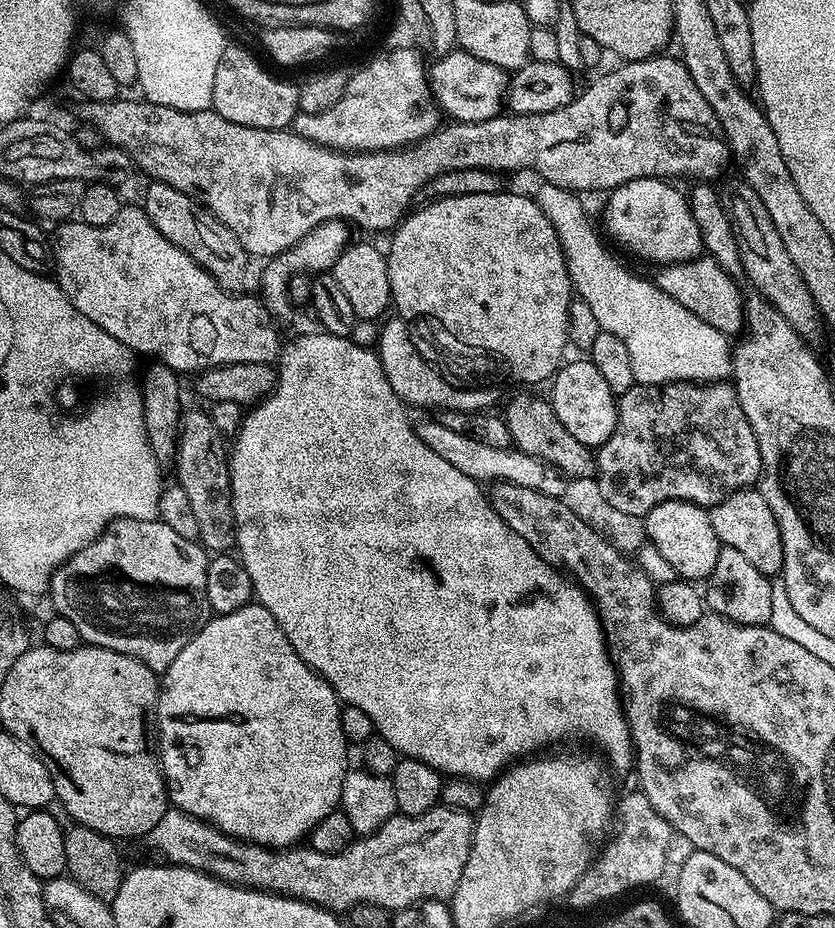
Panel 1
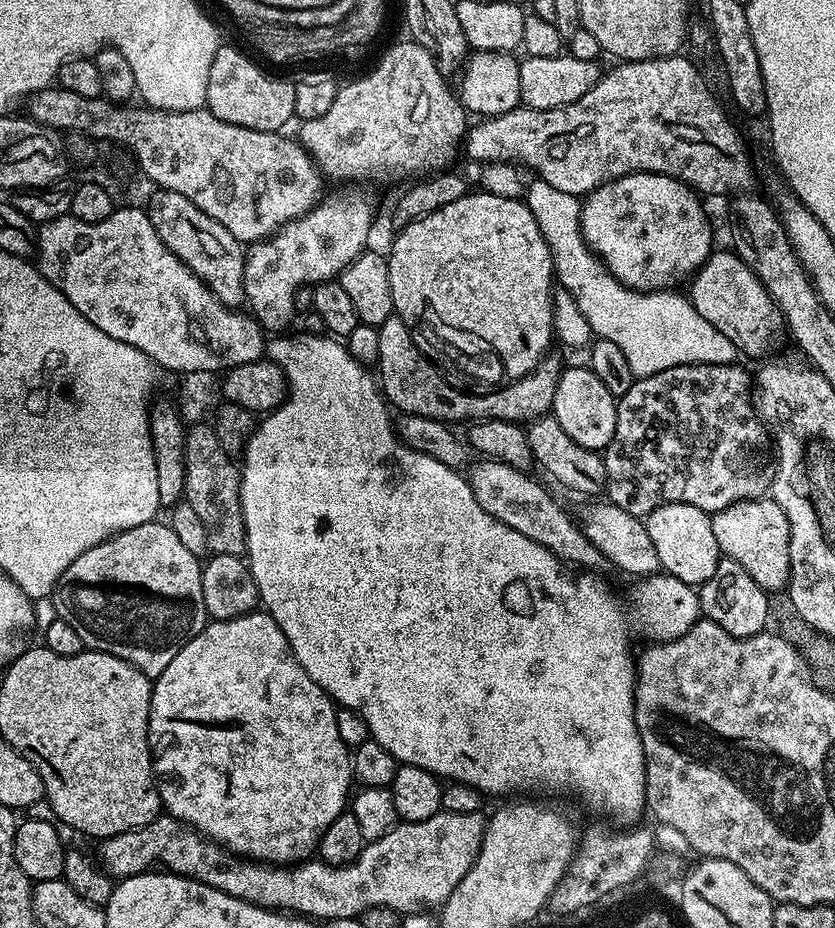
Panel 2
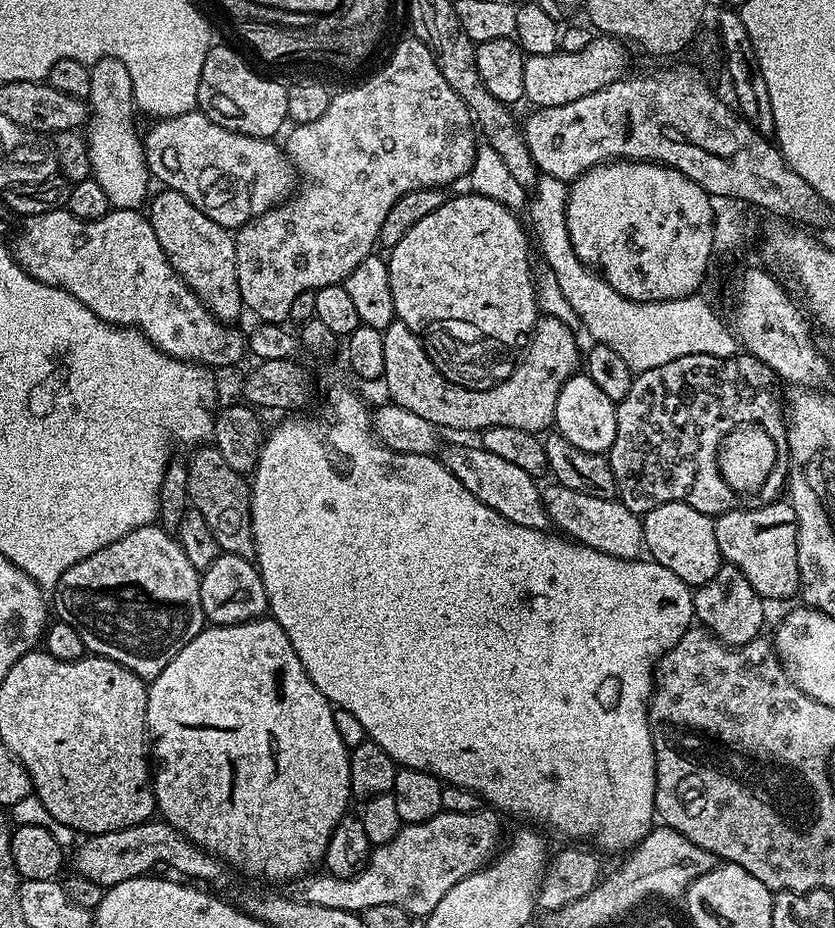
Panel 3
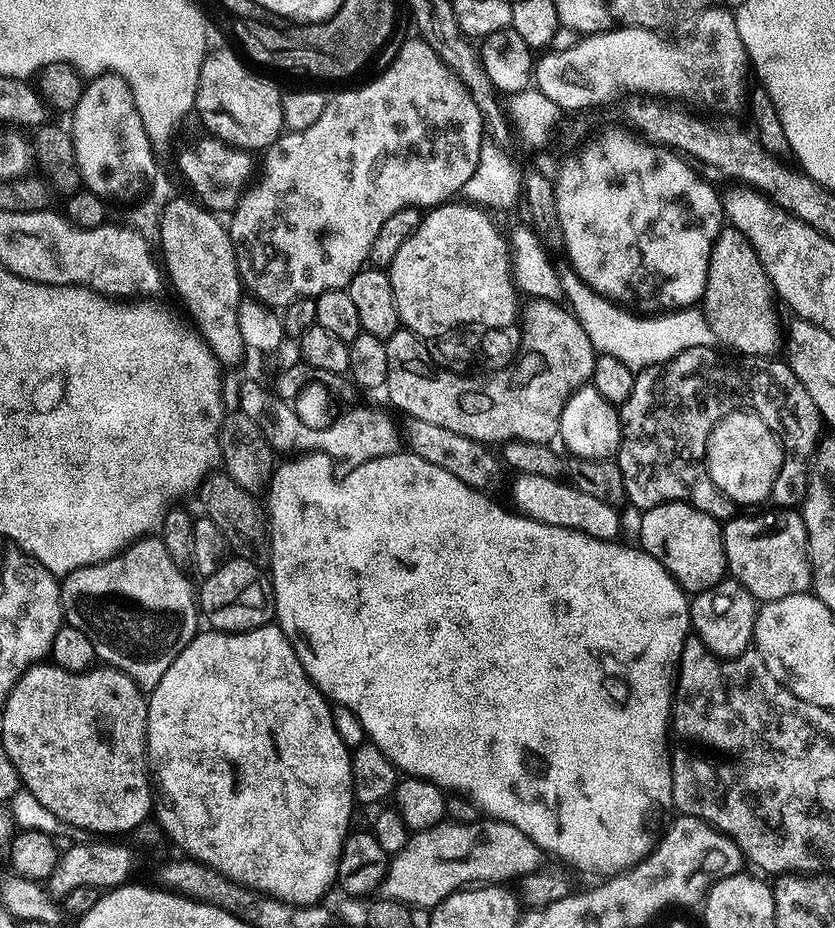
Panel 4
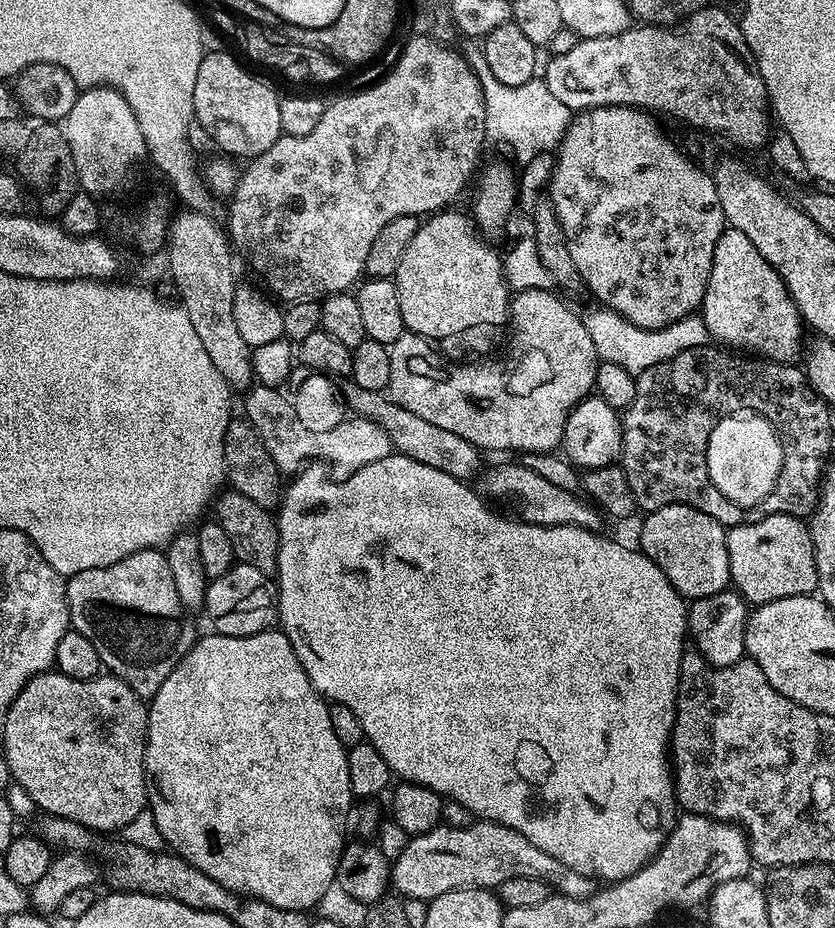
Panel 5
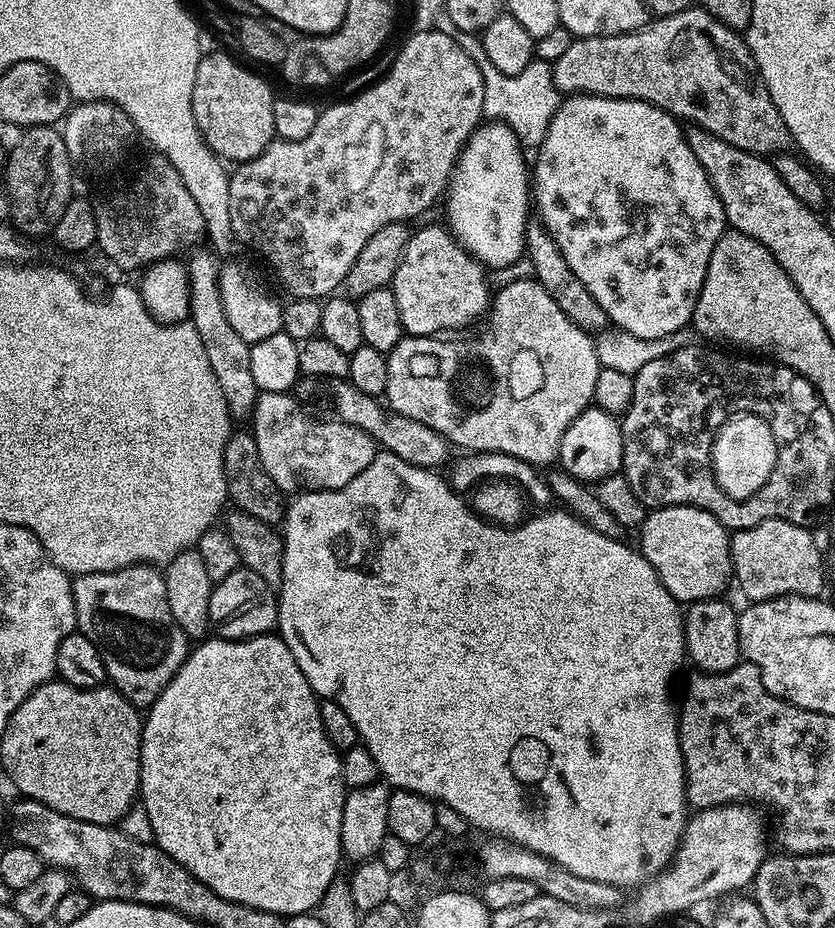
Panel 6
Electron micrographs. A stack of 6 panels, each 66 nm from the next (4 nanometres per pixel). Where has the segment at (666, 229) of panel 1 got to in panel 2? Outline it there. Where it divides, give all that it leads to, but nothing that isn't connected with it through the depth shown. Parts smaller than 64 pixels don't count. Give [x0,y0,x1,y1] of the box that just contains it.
[581,172,714,292]

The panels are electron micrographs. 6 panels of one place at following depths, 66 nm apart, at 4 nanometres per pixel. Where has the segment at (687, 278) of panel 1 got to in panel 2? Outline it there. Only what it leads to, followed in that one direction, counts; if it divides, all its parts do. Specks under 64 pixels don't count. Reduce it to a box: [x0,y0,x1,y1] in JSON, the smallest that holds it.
[686,251,785,357]

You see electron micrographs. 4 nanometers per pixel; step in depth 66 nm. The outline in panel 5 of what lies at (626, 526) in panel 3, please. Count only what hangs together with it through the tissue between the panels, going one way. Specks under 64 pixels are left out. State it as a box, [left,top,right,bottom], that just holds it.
[478,463,602,531]

